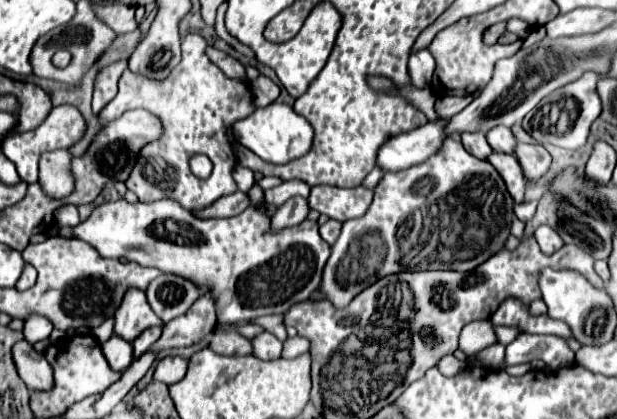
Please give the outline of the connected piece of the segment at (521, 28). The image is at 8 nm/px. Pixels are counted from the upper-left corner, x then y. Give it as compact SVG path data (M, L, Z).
M509 19L507 21L507 31L517 33L521 39L527 39L527 35L531 33L531 27L527 27L527 23L521 21L521 19Z

